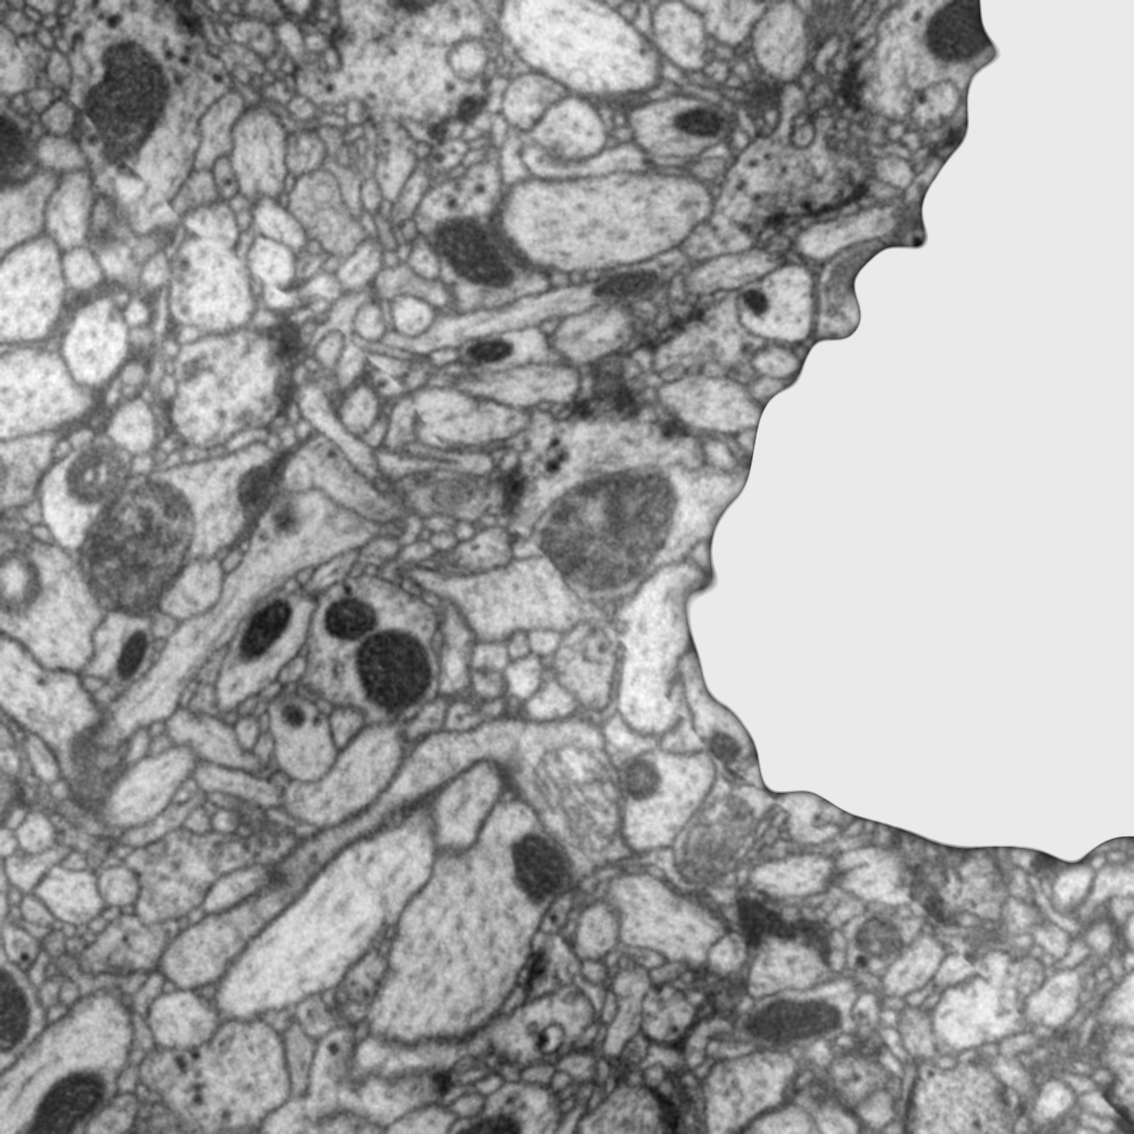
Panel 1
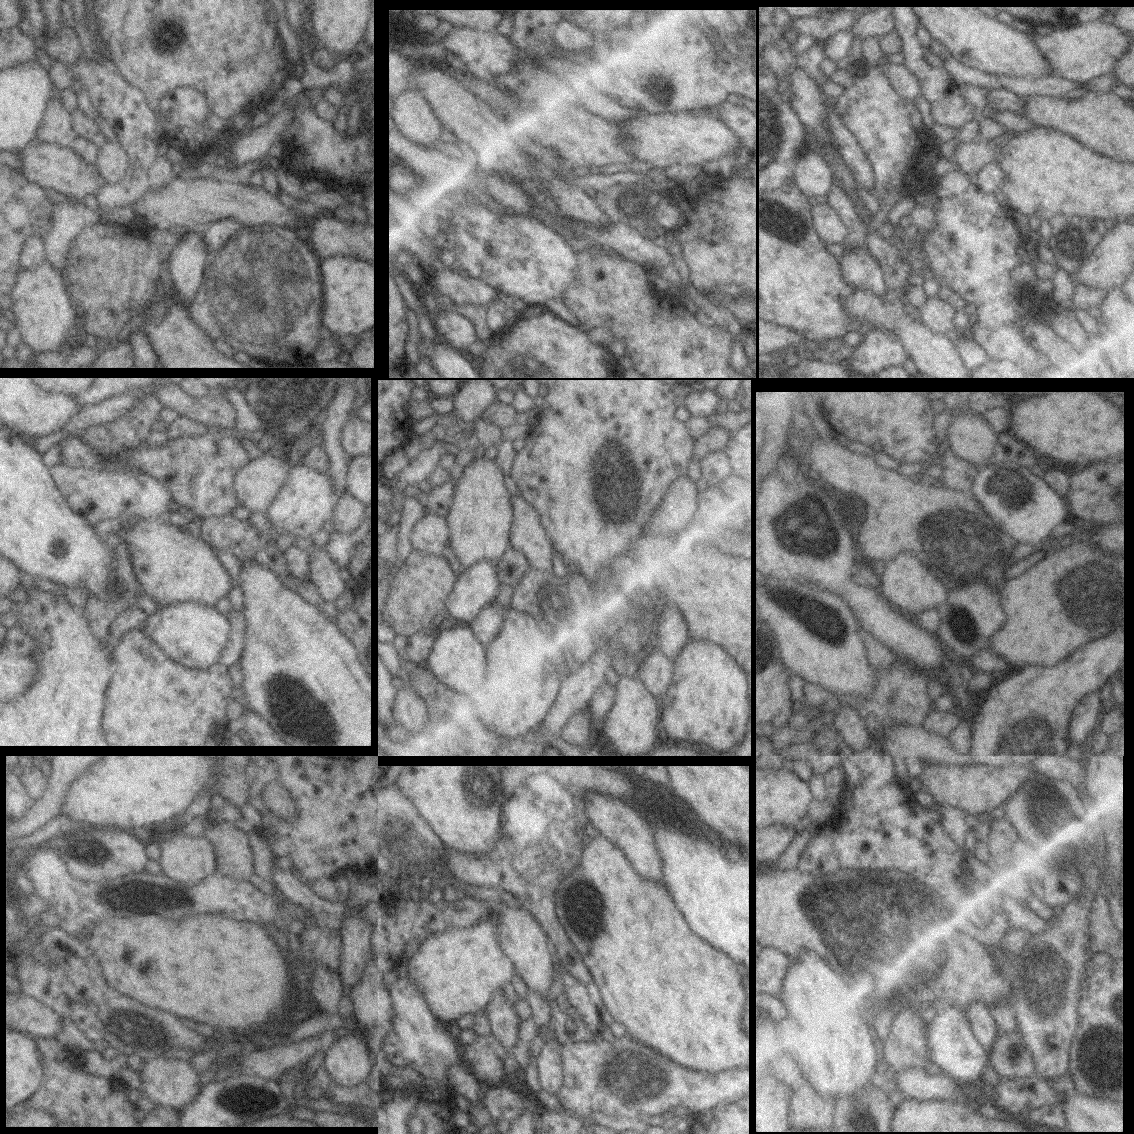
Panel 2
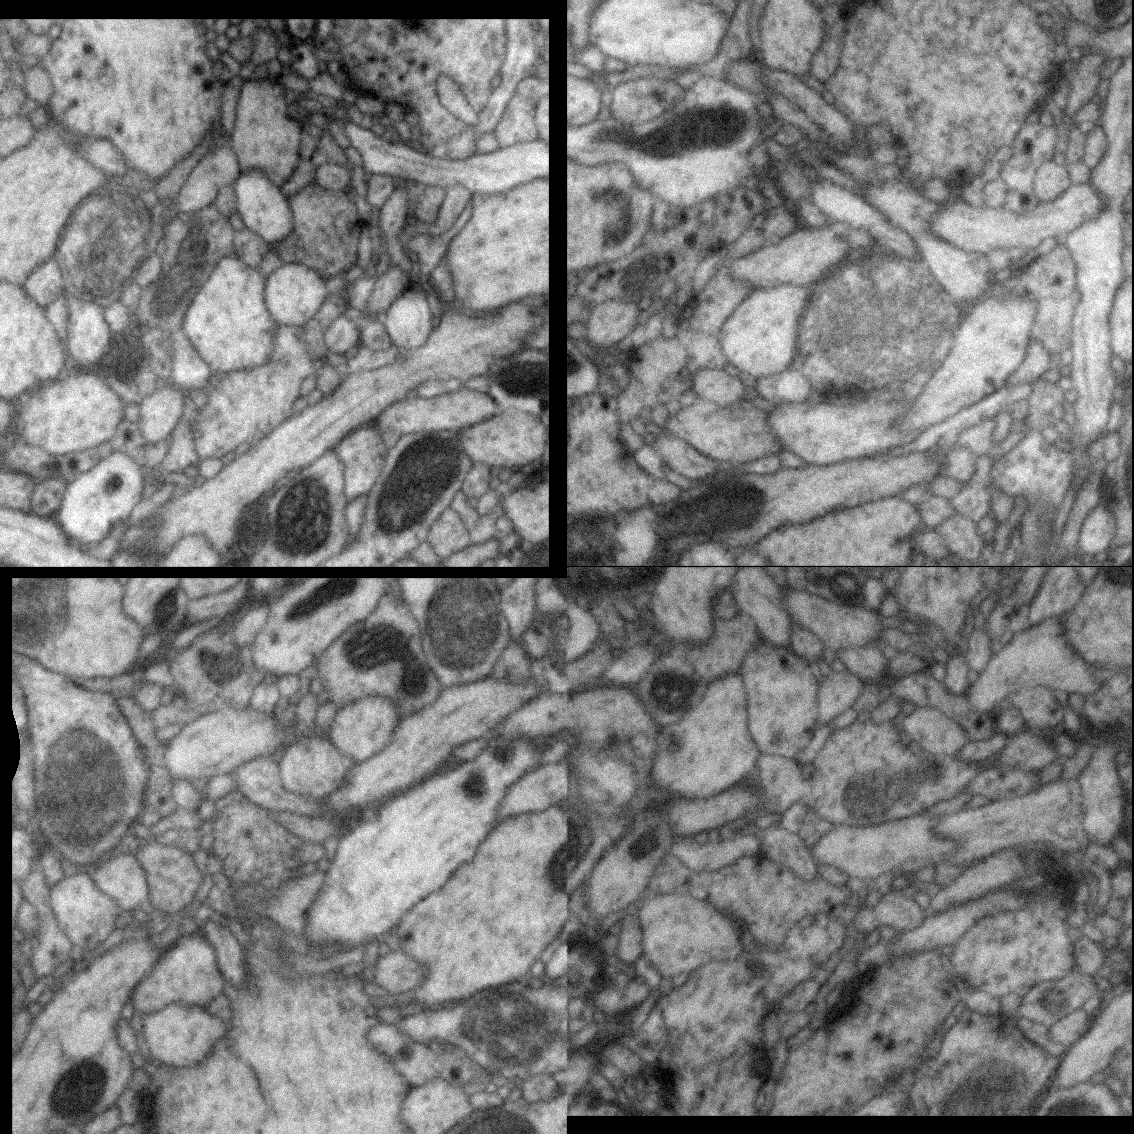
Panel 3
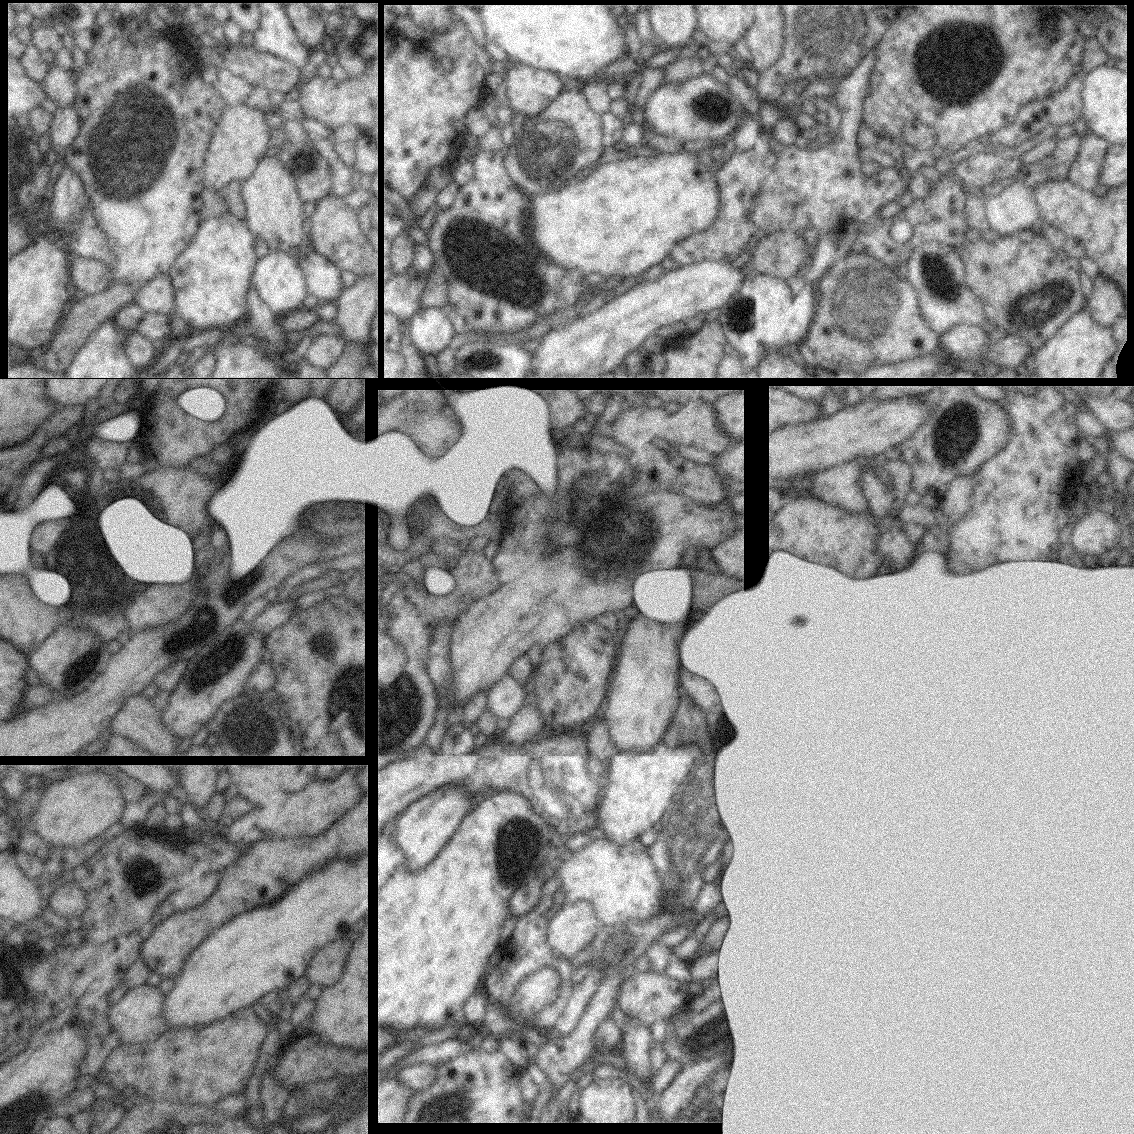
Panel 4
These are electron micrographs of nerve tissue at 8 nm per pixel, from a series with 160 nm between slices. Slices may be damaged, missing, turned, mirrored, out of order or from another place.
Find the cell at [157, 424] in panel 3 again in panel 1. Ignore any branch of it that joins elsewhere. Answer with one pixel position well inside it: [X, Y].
[133, 428]

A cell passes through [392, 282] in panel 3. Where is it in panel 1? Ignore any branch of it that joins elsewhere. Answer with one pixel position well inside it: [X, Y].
[352, 364]

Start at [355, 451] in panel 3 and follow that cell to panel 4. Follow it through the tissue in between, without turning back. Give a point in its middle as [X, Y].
[348, 389]

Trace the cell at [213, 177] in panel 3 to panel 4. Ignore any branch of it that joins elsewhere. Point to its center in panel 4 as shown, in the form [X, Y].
[242, 137]

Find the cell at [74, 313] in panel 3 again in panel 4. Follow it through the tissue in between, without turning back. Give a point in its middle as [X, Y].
[101, 369]

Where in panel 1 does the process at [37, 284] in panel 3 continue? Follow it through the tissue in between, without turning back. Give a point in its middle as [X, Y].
[71, 210]

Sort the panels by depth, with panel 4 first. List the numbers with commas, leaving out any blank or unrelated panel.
4, 1, 2, 3

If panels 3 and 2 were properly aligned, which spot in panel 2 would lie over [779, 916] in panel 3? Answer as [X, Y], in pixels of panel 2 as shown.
[739, 204]

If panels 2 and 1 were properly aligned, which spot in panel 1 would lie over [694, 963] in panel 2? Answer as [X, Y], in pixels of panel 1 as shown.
[445, 907]

